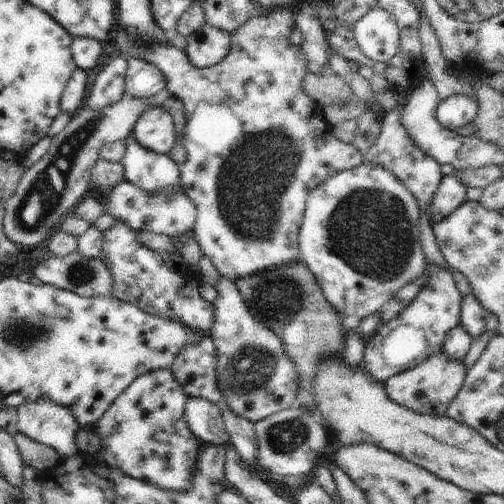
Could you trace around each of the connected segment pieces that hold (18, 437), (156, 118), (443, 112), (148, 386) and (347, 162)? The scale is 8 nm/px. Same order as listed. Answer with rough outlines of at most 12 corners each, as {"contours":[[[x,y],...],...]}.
{"contours":[[[13,438],[25,466],[43,472],[56,468],[63,457],[54,448]],[[164,108],[146,110],[131,133],[142,148],[168,154],[177,139]],[[452,94],[440,101],[436,120],[455,131],[473,122],[478,100]],[[168,368],[94,425],[102,463],[186,492],[205,446]],[[295,9],[218,64],[113,30],[184,105],[180,183],[231,281],[301,262],[307,198],[362,164],[302,90]]]}

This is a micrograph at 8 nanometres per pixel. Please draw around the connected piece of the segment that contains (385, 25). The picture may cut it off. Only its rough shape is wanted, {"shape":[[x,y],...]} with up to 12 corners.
{"shape":[[382,8],[358,20],[362,52],[388,62],[400,50],[396,18]]}

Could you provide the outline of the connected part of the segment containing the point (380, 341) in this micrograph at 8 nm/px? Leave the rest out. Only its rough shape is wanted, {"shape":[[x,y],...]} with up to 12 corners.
{"shape":[[427,262],[416,298],[366,343],[383,383],[442,351],[461,324],[450,270]]}

